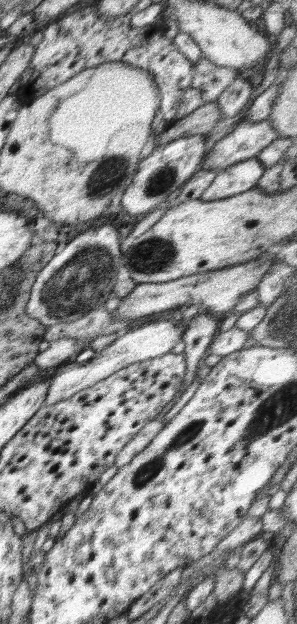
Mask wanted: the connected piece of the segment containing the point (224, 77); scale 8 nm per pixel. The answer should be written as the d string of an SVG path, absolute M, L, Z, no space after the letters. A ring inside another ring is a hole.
M201 57L199 62L194 62L192 70L194 75L191 86L202 92L203 104L215 102L224 88L240 75L239 70L217 66L205 57Z

